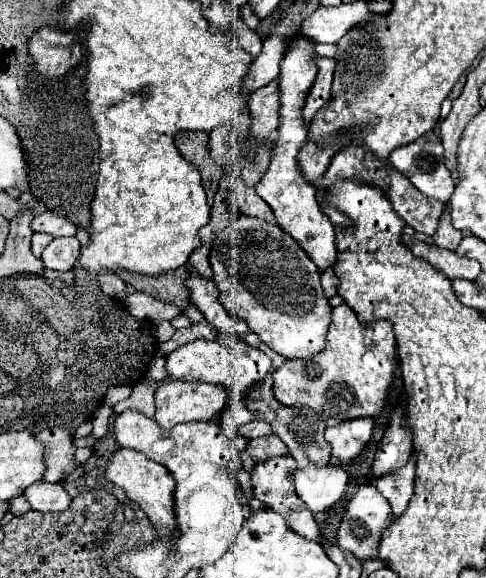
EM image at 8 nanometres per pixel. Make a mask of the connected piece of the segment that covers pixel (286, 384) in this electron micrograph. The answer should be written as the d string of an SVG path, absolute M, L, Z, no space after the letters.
M341 304L333 308L333 322L329 326L327 346L315 358L285 360L285 364L273 372L273 394L279 404L289 408L311 408L319 414L325 426L337 426L347 420L377 418L381 412L385 412L385 402L389 398L395 374L397 374L397 360L395 360L395 336L391 324L373 322L371 326L361 326L353 308Z

